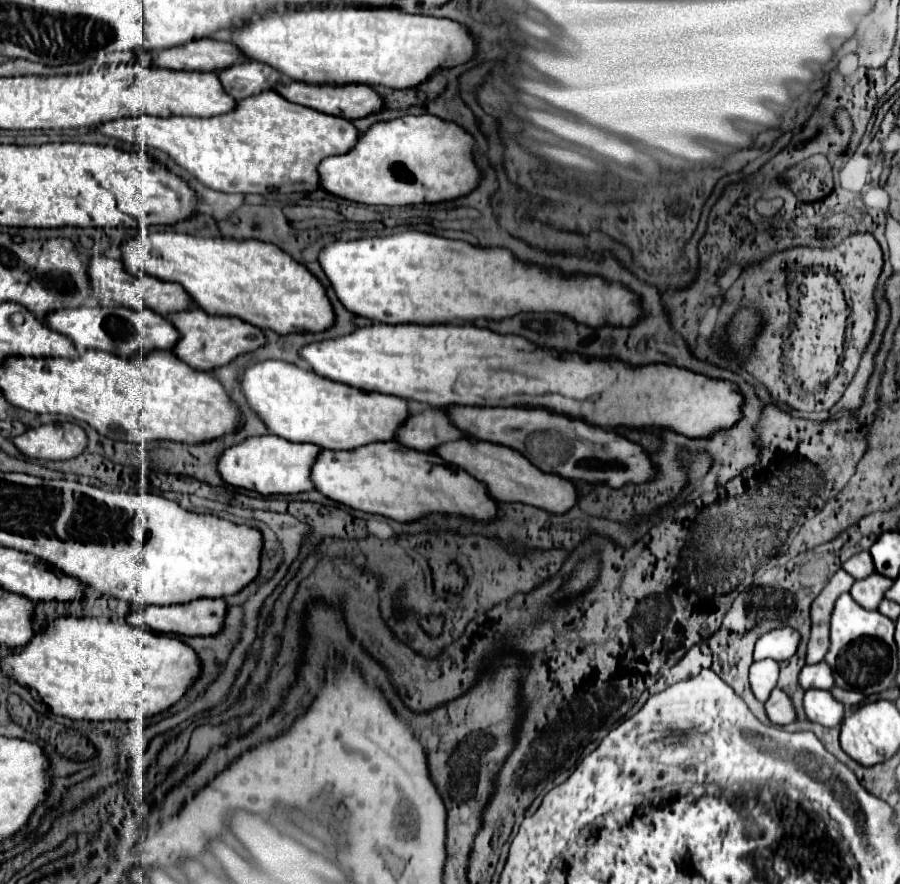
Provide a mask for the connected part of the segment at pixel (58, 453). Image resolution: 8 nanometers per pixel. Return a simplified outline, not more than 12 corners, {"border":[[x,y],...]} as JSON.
{"border":[[49,423],[13,439],[31,459],[73,459],[87,447],[75,423]]}

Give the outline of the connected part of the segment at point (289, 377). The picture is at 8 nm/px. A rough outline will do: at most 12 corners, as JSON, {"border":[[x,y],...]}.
{"border":[[293,363],[239,375],[273,435],[331,451],[393,441],[409,403]]}

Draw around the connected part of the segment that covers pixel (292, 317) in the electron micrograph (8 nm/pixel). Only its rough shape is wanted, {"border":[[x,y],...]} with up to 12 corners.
{"border":[[143,233],[139,267],[215,315],[323,333],[321,281],[263,241]]}

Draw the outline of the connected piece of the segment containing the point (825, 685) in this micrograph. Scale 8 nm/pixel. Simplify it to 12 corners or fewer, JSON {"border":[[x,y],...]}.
{"border":[[825,661],[805,665],[799,673],[803,689],[835,685]]}

